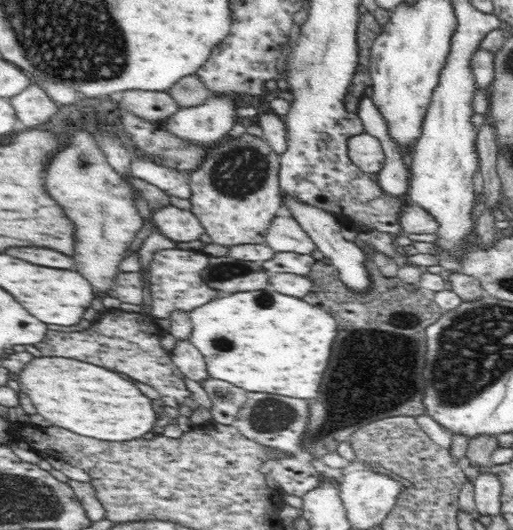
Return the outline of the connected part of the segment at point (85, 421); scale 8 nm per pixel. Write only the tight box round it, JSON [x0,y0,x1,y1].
[18,356,159,441]

